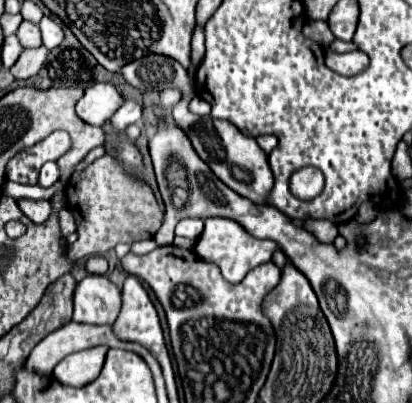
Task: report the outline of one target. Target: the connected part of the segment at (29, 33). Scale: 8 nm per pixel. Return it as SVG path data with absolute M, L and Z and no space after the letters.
M27 20L19 26L19 30L17 30L17 38L21 40L23 48L37 48L37 46L43 44L39 24L35 24L35 22L27 22Z

